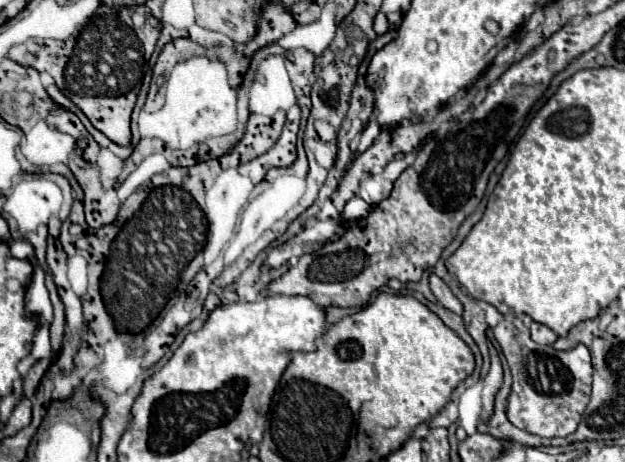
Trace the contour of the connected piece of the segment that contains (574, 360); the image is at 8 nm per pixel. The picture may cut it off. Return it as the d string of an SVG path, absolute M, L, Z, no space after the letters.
M513 314L505 316L503 322L495 326L495 338L501 344L513 374L513 392L507 410L509 422L543 438L573 434L591 394L593 368L589 350L583 344L577 344L573 350L559 352L553 346L535 344L529 336L529 328Z

